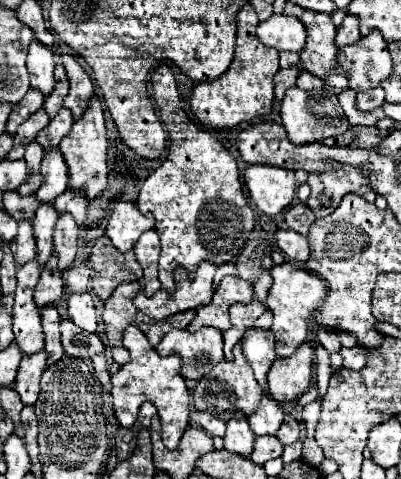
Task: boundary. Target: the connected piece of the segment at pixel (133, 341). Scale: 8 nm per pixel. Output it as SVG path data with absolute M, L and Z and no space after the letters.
M138 326L126 328L122 344L130 352L130 362L120 366L120 370L112 376L112 406L114 406L114 414L120 422L120 426L132 428L138 408L144 402L152 402L156 406L160 422L162 422L164 446L168 450L178 448L178 442L188 426L188 414L190 414L190 394L188 394L186 382L182 380L182 376L178 372L178 368L182 366L178 356L160 358Z

